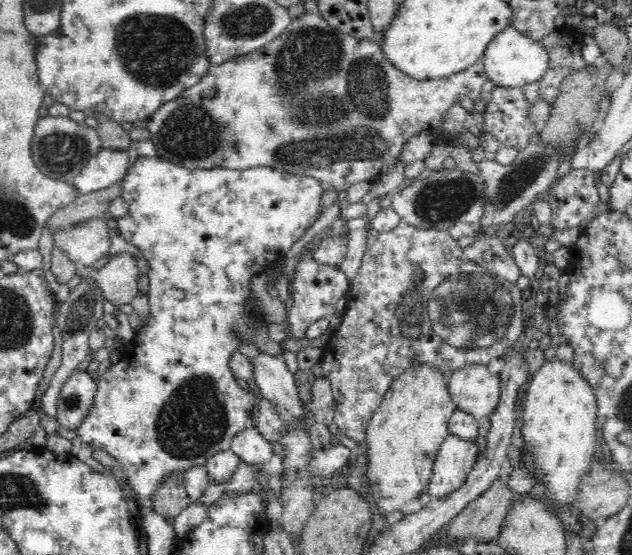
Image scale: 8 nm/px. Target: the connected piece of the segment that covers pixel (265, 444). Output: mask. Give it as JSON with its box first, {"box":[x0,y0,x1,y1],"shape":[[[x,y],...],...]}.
{"box":[231,426,273,468],"shape":[[[248,426],[232,438],[231,448],[240,455],[240,460],[262,468],[269,462],[273,453],[273,444],[258,428]]]}

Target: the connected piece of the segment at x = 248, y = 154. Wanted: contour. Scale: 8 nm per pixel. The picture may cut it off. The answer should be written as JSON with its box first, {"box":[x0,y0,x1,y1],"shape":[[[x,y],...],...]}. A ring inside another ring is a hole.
{"box":[144,10,487,191],"shape":[[[314,10],[314,12],[304,12],[301,14],[299,18],[294,19],[290,26],[282,33],[276,40],[270,42],[270,44],[267,44],[264,46],[263,49],[256,50],[255,53],[250,53],[250,54],[244,54],[244,57],[236,57],[232,58],[232,61],[228,62],[223,62],[222,64],[219,65],[214,65],[210,66],[210,73],[208,74],[208,77],[205,77],[199,84],[196,84],[194,86],[191,86],[190,88],[187,88],[184,90],[182,94],[178,98],[174,98],[174,100],[170,100],[170,102],[166,102],[162,108],[159,110],[156,110],[156,113],[152,114],[152,116],[146,118],[146,122],[144,125],[146,125],[147,130],[150,132],[150,140],[152,140],[154,146],[156,146],[156,152],[158,155],[160,155],[163,159],[168,159],[171,160],[172,162],[180,163],[182,166],[187,166],[190,167],[190,169],[195,169],[196,167],[232,167],[233,169],[238,169],[238,170],[246,170],[255,166],[272,166],[272,167],[278,167],[278,169],[283,170],[283,171],[292,171],[294,174],[303,174],[303,175],[314,175],[316,179],[320,179],[322,181],[322,185],[324,185],[324,190],[330,190],[334,189],[337,191],[342,191],[348,189],[352,184],[358,184],[359,182],[372,182],[376,183],[380,179],[380,176],[382,174],[386,174],[388,172],[388,168],[392,168],[396,162],[399,161],[399,156],[400,153],[402,152],[402,149],[404,148],[404,145],[406,142],[408,142],[409,138],[412,138],[418,131],[426,131],[432,135],[434,135],[434,138],[437,139],[437,142],[442,142],[442,141],[451,141],[453,144],[452,140],[447,140],[443,138],[442,135],[442,123],[444,120],[444,115],[454,104],[460,104],[460,100],[462,100],[462,96],[466,96],[466,98],[471,98],[473,101],[474,100],[480,100],[482,96],[482,84],[487,81],[487,73],[485,72],[484,68],[484,63],[482,60],[476,62],[475,64],[472,64],[470,68],[467,68],[466,70],[463,70],[463,72],[457,73],[457,74],[450,74],[448,77],[444,78],[438,78],[438,79],[416,79],[413,78],[412,76],[409,76],[408,74],[405,74],[402,70],[400,70],[400,67],[396,67],[386,55],[384,55],[384,51],[382,51],[381,43],[379,40],[374,40],[370,38],[356,38],[354,35],[348,34],[328,23],[326,19],[322,16],[322,13],[320,11]]]}

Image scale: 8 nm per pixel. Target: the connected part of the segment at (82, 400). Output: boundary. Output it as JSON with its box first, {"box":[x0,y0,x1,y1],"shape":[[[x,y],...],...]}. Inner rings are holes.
{"box":[55,369,98,431],"shape":[[[76,369],[61,386],[55,419],[62,427],[78,431],[94,408],[98,381],[90,371]]]}

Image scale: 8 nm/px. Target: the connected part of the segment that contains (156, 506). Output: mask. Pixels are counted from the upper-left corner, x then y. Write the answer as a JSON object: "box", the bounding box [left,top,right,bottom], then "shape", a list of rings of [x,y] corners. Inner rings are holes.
{"box":[151,469,191,518],"shape":[[[178,469],[166,473],[151,494],[153,510],[165,518],[180,514],[191,502],[185,489],[184,471]]]}

